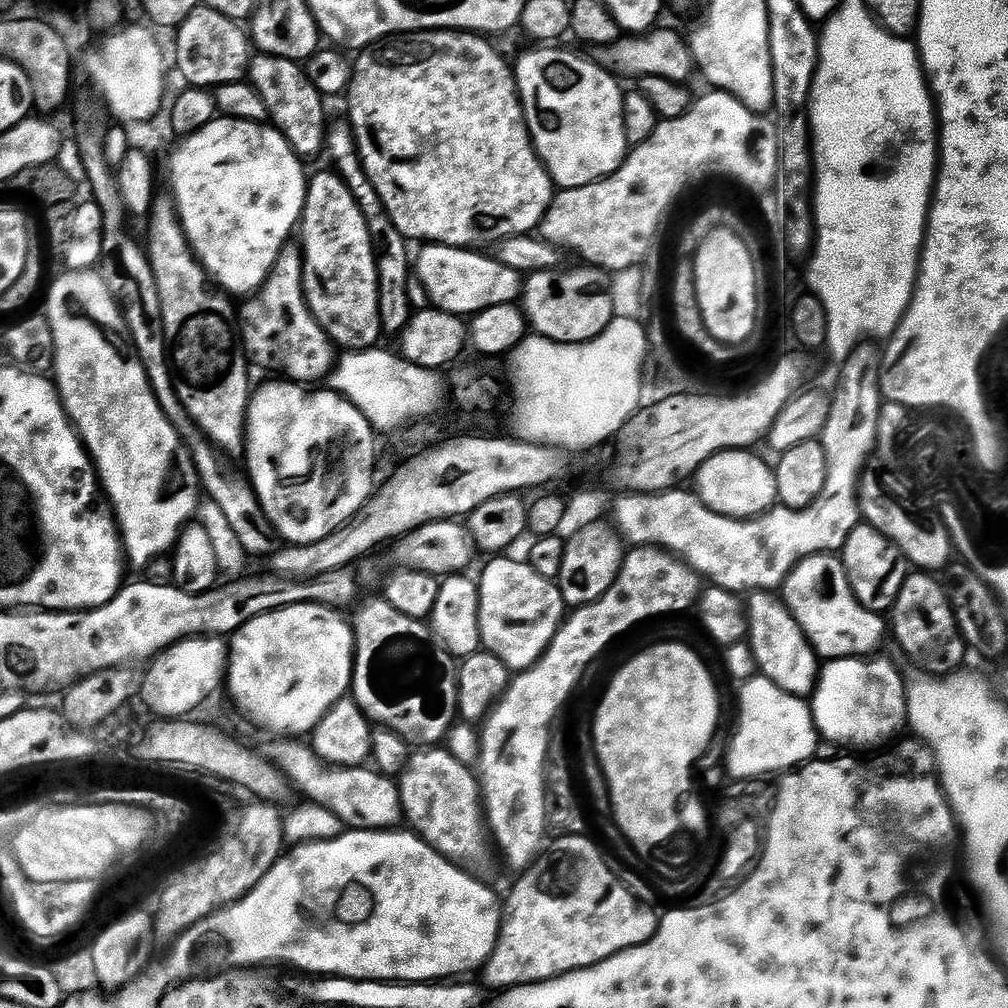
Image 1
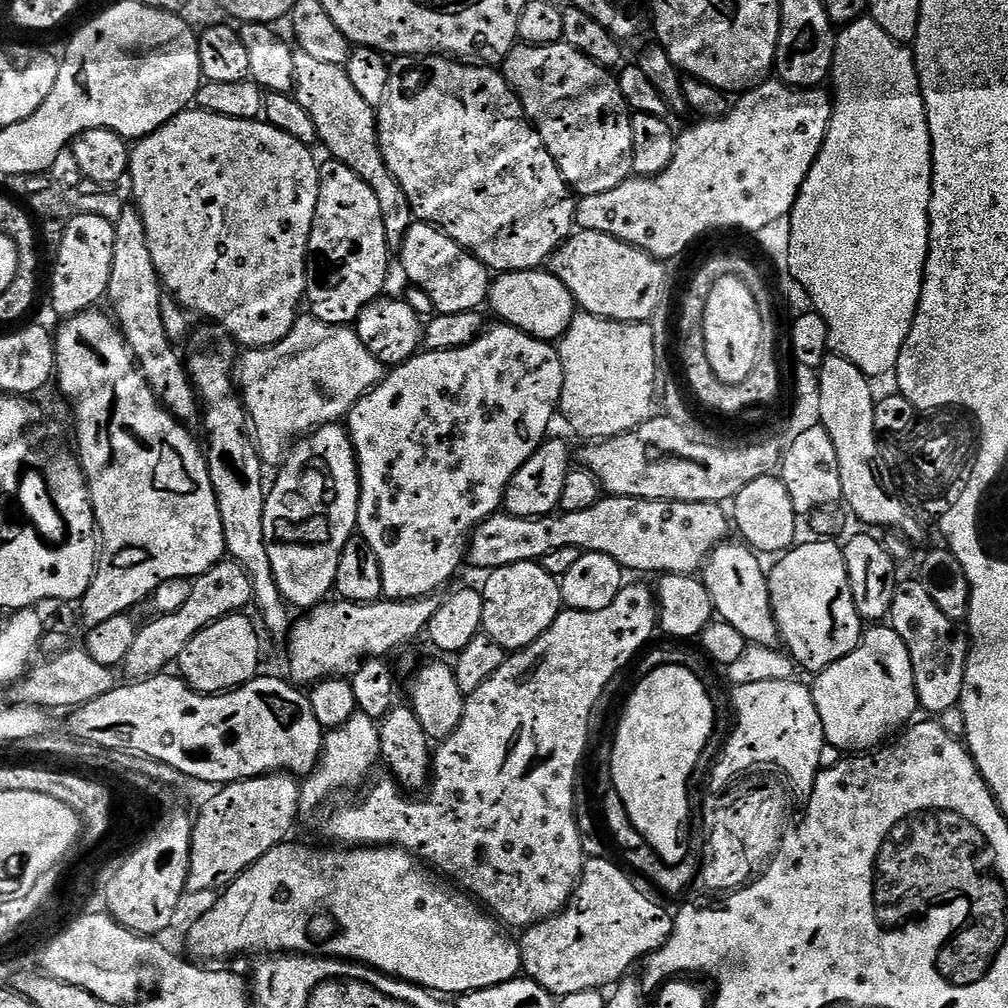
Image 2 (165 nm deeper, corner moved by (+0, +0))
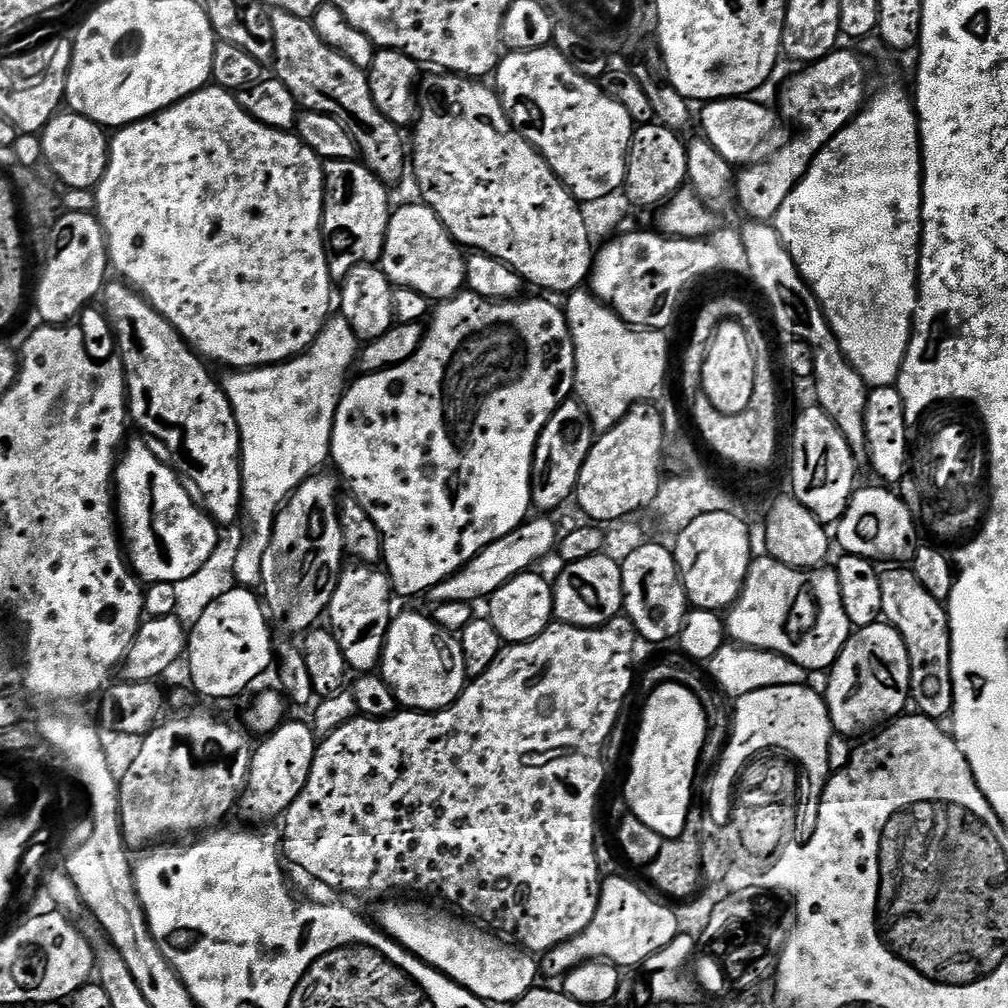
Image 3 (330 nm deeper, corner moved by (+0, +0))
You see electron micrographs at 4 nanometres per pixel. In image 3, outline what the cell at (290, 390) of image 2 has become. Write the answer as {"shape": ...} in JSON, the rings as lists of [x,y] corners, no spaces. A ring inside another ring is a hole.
{"shape":[[[339,314],[329,315],[324,329],[318,338],[291,360],[280,364],[268,364],[264,368],[246,368],[232,370],[222,380],[224,393],[228,396],[230,406],[234,410],[234,418],[238,422],[240,435],[240,481],[244,498],[242,501],[242,529],[244,541],[238,549],[233,566],[233,578],[236,582],[254,582],[260,580],[262,574],[262,558],[266,558],[266,550],[270,546],[270,538],[276,513],[287,504],[298,486],[311,476],[317,475],[320,468],[330,460],[332,450],[332,431],[334,418],[344,396],[344,389],[350,383],[348,371],[354,368],[358,360],[358,341],[350,322]]]}

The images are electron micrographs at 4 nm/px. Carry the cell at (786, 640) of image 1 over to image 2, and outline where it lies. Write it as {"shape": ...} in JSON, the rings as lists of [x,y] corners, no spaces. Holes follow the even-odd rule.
{"shape":[[[732,543],[719,544],[702,569],[702,579],[712,599],[715,615],[723,623],[734,626],[749,645],[775,649],[782,639],[770,600],[768,572],[760,565],[761,557],[749,545]]]}

